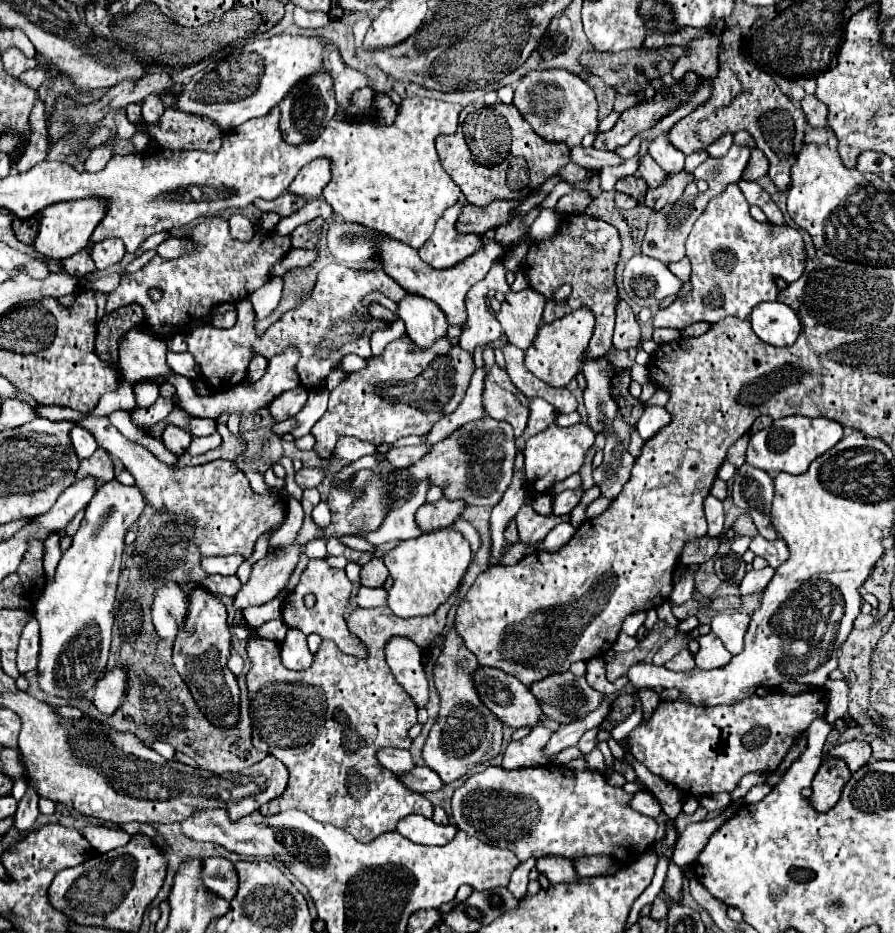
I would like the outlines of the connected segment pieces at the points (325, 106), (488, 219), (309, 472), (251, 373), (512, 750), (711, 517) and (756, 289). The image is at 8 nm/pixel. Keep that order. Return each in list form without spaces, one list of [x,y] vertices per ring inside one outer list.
[[[316,72],[304,80],[300,80],[278,104],[280,108],[280,130],[284,140],[290,144],[302,144],[308,140],[316,140],[322,128],[334,118],[338,108],[334,98],[334,82],[328,72]]]
[[[506,200],[490,204],[490,208],[476,208],[472,204],[466,204],[456,220],[456,230],[460,234],[484,234],[492,228],[510,224],[514,206],[516,202]]]
[[[302,468],[294,474],[296,484],[306,490],[306,488],[314,488],[320,484],[320,480],[324,478],[324,470],[322,468]]]
[[[255,355],[249,363],[247,370],[248,379],[251,379],[251,382],[258,381],[264,375],[264,370],[267,366],[268,361],[263,356]]]
[[[536,726],[526,738],[522,740],[512,740],[506,746],[502,766],[512,770],[512,768],[526,768],[526,766],[540,766],[548,764],[544,756],[540,756],[540,748],[544,748],[544,742],[548,742],[548,736],[552,732],[544,726]]]
[[[710,494],[710,496],[704,500],[704,512],[706,512],[706,520],[708,520],[708,536],[710,536],[710,538],[720,536],[720,534],[722,534],[722,526],[724,526],[722,502]]]
[[[736,184],[716,196],[716,200],[708,204],[704,216],[694,224],[686,240],[686,256],[692,264],[692,290],[666,310],[658,310],[652,318],[654,328],[666,326],[684,330],[696,322],[714,324],[728,316],[748,318],[756,304],[776,300],[776,276],[794,282],[802,276],[806,264],[806,248],[800,230],[788,224],[776,226],[772,222],[754,220]]]

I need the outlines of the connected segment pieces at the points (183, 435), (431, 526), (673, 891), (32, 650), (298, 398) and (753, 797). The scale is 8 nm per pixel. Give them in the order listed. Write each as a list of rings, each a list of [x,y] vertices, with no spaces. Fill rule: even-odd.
[[[168,426],[168,428],[164,430],[164,446],[166,446],[170,452],[174,452],[176,456],[184,454],[186,448],[190,446],[190,442],[192,442],[192,436],[190,436],[184,428]]]
[[[440,498],[438,502],[432,502],[432,504],[426,502],[416,510],[416,524],[422,532],[432,532],[432,530],[446,528],[446,526],[454,524],[456,518],[460,518],[464,506],[466,504],[460,502],[460,500],[450,502],[446,498]]]
[[[670,860],[670,868],[668,868],[668,876],[666,876],[666,882],[664,882],[664,892],[674,900],[674,902],[680,902],[680,896],[682,896],[682,870]]]
[[[30,620],[20,636],[20,646],[18,646],[18,670],[24,674],[28,670],[34,670],[38,660],[38,652],[40,652],[40,634],[39,624],[34,620]]]
[[[298,386],[276,397],[270,404],[269,410],[276,422],[286,420],[298,413],[308,398],[308,391]]]
[[[762,784],[762,786],[754,786],[750,792],[748,792],[748,796],[744,798],[748,804],[752,804],[752,802],[760,802],[768,792],[770,792],[772,788],[770,788],[770,784]]]

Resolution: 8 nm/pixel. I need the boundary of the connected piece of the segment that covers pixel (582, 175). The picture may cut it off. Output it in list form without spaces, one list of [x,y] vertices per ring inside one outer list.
[[[566,164],[566,168],[564,170],[560,170],[558,172],[566,182],[574,182],[574,184],[578,184],[578,182],[582,182],[582,180],[588,180],[592,174],[586,170],[586,168],[580,168],[580,166],[576,166],[576,164]]]

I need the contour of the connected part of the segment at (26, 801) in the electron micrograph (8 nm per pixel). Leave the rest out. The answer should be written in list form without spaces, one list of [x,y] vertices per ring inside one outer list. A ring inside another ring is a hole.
[[[28,784],[28,790],[26,790],[24,798],[18,802],[18,810],[14,814],[14,824],[18,830],[28,830],[34,824],[34,820],[38,818],[38,814],[40,814],[38,798],[40,796],[38,796],[36,788]]]

